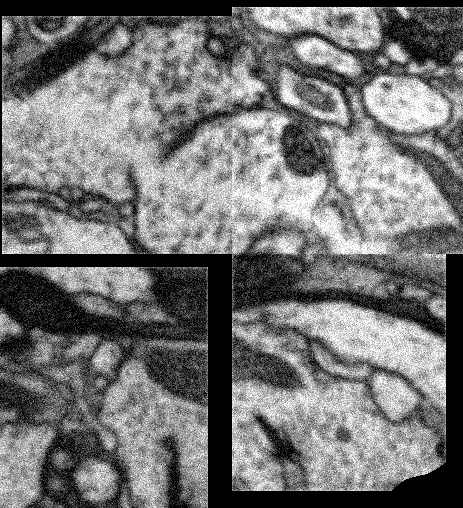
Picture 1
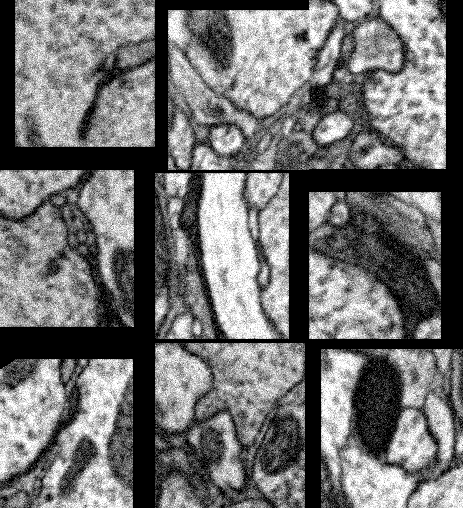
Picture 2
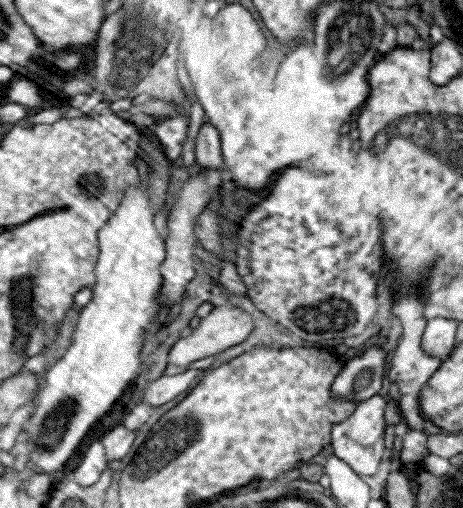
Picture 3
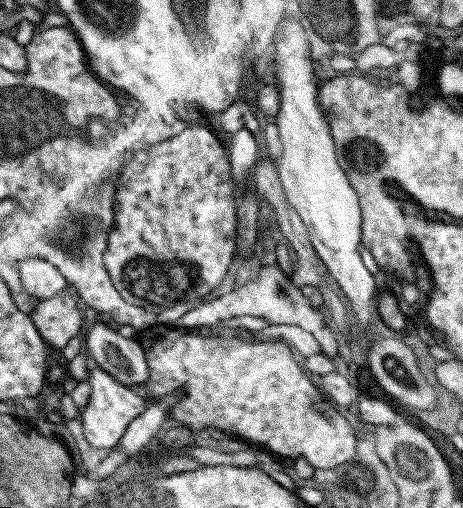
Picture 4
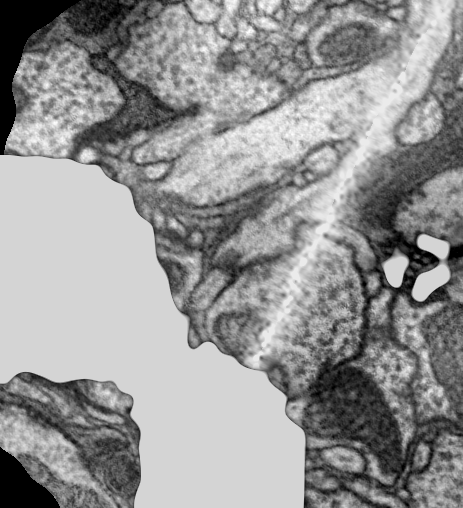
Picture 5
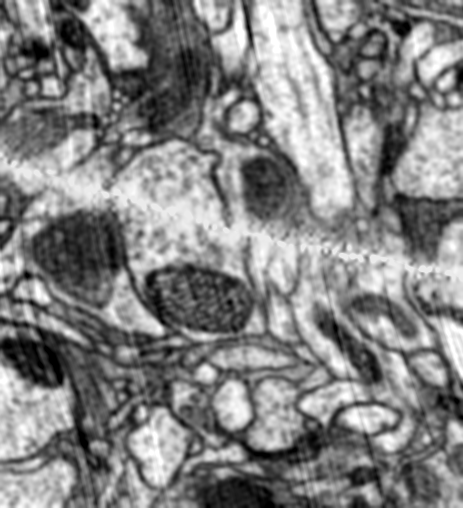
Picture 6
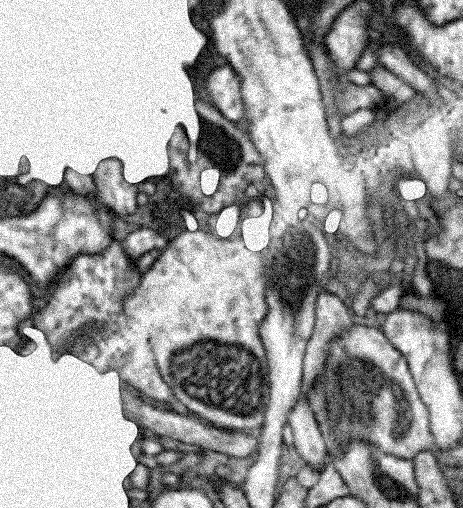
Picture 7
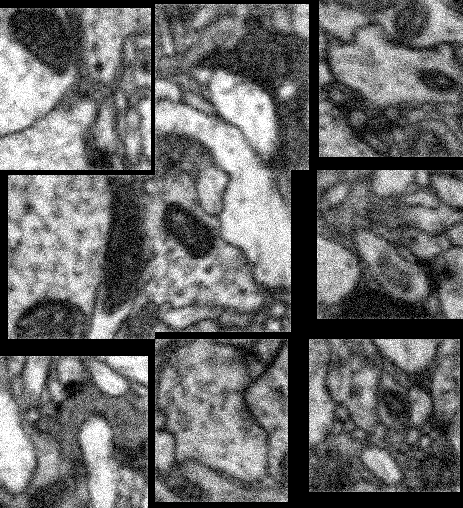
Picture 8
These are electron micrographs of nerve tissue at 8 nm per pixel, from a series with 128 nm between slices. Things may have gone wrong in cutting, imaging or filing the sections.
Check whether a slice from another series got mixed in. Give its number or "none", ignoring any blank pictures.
none

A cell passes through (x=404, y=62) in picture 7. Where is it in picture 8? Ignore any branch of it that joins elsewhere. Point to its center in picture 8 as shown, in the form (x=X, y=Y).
(x=109, y=382)

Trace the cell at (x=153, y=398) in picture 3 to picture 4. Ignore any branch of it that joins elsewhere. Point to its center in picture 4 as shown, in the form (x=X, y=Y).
(x=307, y=346)

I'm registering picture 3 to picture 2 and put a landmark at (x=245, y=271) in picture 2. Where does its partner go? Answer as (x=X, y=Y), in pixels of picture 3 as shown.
(x=98, y=322)

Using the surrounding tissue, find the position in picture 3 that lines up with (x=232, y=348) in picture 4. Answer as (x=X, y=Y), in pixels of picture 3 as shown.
(x=253, y=382)

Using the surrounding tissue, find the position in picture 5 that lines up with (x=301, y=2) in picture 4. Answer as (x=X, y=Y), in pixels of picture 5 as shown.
(x=368, y=61)

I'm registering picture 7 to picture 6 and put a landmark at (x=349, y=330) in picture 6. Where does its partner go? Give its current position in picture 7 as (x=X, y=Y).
(x=353, y=407)

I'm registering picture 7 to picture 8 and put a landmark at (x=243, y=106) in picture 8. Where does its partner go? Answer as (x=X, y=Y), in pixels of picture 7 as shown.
(x=420, y=339)

